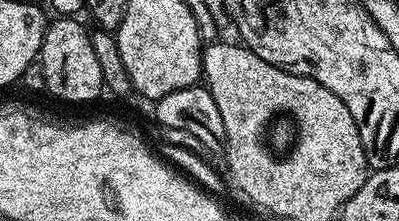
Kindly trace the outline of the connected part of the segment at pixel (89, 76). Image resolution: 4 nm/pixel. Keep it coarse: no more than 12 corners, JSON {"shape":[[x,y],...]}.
{"shape":[[48,24],[37,60],[46,92],[95,101],[104,92],[88,26]]}

